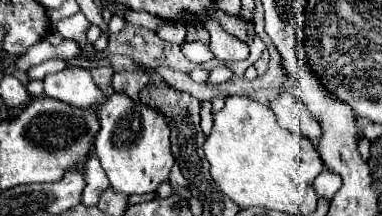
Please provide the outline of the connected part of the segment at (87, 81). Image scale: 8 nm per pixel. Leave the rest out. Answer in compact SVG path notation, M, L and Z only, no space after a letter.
M65 67L53 75L43 77L43 93L73 103L75 107L95 107L105 99L101 89L93 83L91 75L83 67Z

